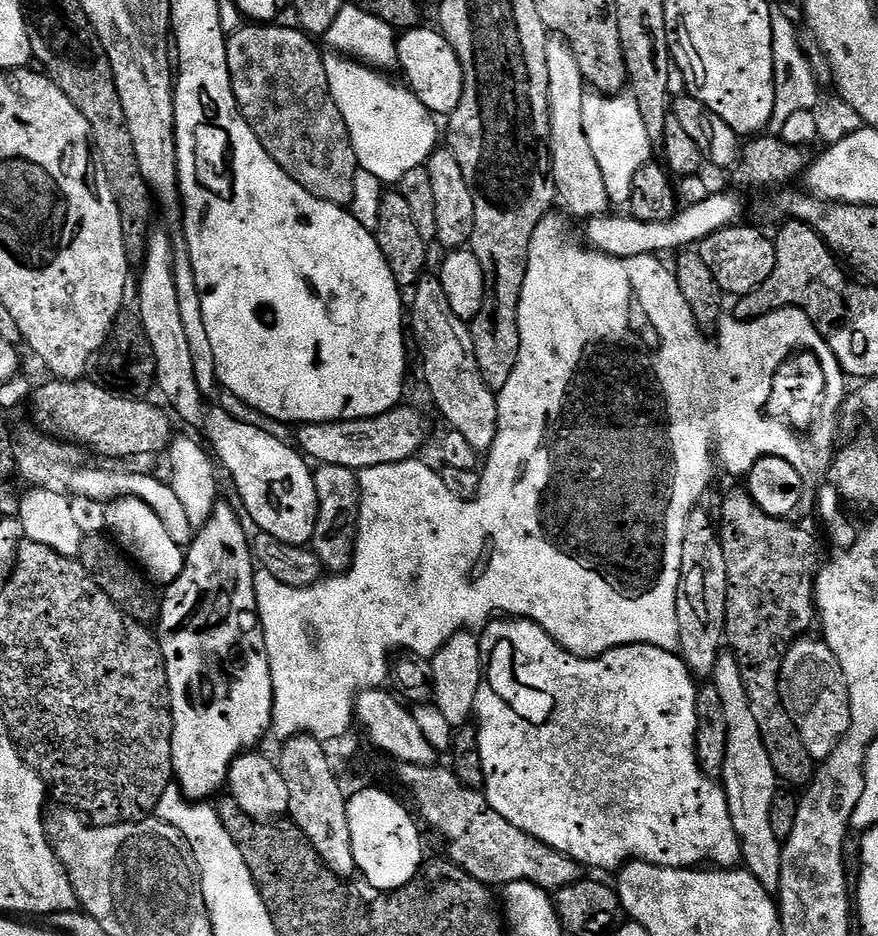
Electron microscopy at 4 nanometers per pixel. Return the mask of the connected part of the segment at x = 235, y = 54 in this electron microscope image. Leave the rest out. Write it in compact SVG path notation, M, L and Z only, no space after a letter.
M248 22L228 36L228 69L234 98L240 107L242 118L254 130L258 142L314 198L322 198L331 204L348 206L354 195L354 176L360 170L346 122L334 104L327 84L325 53L315 39L299 27L279 28L276 22Z

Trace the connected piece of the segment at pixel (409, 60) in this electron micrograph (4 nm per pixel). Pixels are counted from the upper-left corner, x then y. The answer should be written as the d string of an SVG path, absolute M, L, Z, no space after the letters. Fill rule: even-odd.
M435 27L409 28L397 39L396 59L399 71L404 71L407 87L417 96L419 102L440 118L452 115L453 110L462 102L464 75L462 62L458 62L458 54L454 54L454 46L444 33Z

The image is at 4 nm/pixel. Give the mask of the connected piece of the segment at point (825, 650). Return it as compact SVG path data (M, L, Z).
M796 639L782 661L782 706L786 706L792 725L798 730L813 761L823 762L850 730L850 694L846 678L842 674L842 666L838 666L838 658L834 658L834 650L830 650L823 639L804 639Z

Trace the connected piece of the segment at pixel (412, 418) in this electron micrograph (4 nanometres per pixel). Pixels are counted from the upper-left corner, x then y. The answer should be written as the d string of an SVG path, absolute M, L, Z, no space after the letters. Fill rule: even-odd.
M397 406L361 420L339 420L329 424L305 424L299 429L295 443L309 461L317 465L346 466L353 470L370 466L386 466L413 459L428 436L424 416L412 408Z

